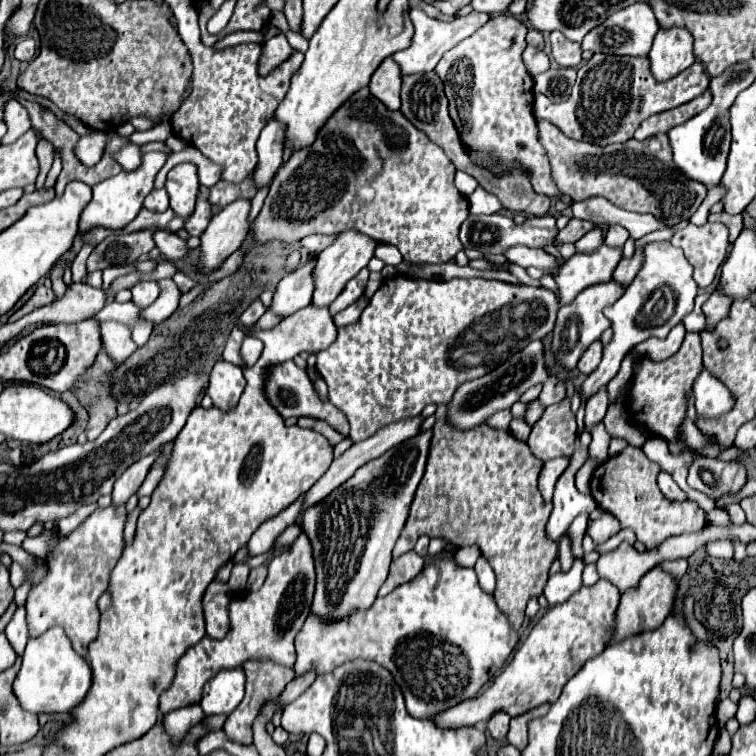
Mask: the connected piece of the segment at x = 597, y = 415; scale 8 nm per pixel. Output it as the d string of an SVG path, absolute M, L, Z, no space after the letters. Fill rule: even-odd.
M602 386L596 394L592 394L588 400L586 400L586 428L590 430L594 424L602 422L602 418L606 416L606 410L608 410L608 404L610 404L610 398L608 398L608 392L606 392L606 386Z

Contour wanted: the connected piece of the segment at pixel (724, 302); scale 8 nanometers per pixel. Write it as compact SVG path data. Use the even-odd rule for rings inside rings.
M712 292L710 298L704 302L702 310L706 314L706 322L708 324L718 324L726 314L728 314L728 308L732 304L732 298L726 296L726 294L720 294L720 292Z

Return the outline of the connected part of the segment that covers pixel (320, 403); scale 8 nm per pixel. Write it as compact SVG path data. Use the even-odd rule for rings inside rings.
M288 360L286 364L280 364L280 366L276 366L274 370L272 370L272 374L270 374L270 378L268 378L268 384L266 384L266 394L268 394L268 398L272 400L272 404L274 404L274 408L278 410L278 414L282 416L282 418L290 418L290 416L296 416L296 418L300 418L300 416L310 416L310 418L318 418L318 420L324 420L324 422L328 422L336 432L340 432L342 436L348 436L348 420L346 420L346 416L332 404L332 402L328 402L328 390L326 390L326 384L324 384L324 380L314 380L314 384L312 384L312 380L308 378L308 374L306 374L306 370L302 370L302 368L298 368L292 360Z

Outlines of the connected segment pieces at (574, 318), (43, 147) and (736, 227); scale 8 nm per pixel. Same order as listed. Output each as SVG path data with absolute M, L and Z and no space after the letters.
M610 280L608 284L594 284L592 288L584 288L584 292L580 292L568 306L560 306L558 312L558 320L554 326L554 338L552 338L552 354L556 358L558 364L562 364L564 370L572 370L576 368L576 362L580 360L582 352L588 348L588 344L592 344L594 340L600 338L600 334L610 328L610 320L604 316L604 308L608 304L612 304L622 292L626 290L626 286L618 284L616 280Z
M40 140L36 147L36 156L40 160L40 174L38 174L38 180L36 180L36 188L42 188L44 180L46 180L46 174L48 174L48 170L50 170L54 159L52 144Z
M720 212L720 214L710 214L708 218L710 222L724 222L724 226L728 228L728 236L730 236L730 244L738 238L738 234L742 232L742 216L730 216L726 212Z

